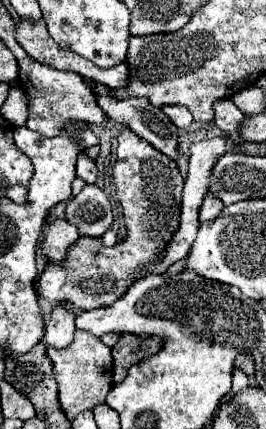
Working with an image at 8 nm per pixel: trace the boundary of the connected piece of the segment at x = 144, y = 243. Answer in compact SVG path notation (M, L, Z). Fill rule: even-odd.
M123 128L117 140L119 146L113 172L117 198L127 222L127 236L113 248L105 246L101 238L79 236L79 240L67 248L67 260L61 264L47 264L39 274L39 292L51 302L69 302L79 310L95 310L113 304L133 284L131 276L135 268L153 262L169 236L177 230L183 190L183 178L177 164L137 136L131 128Z

